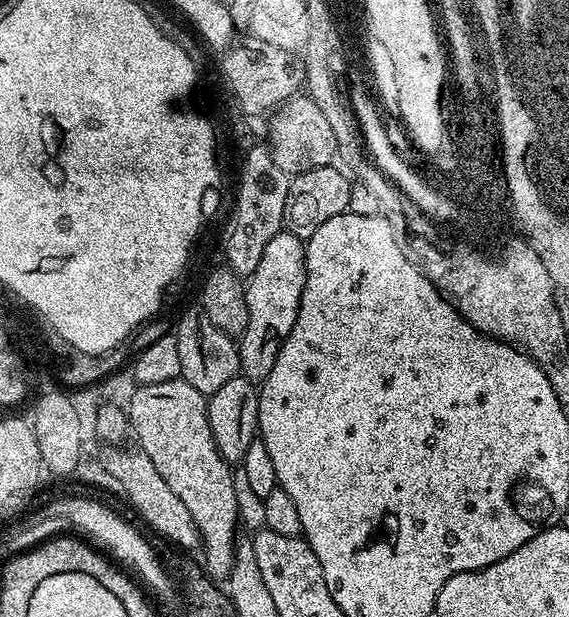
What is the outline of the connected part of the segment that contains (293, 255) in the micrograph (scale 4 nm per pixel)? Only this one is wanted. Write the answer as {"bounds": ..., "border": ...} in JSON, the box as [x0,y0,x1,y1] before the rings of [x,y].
{"bounds":[239,229,305,385],"border":[[[284,229],[263,248],[263,257],[255,273],[247,277],[245,300],[247,301],[247,329],[239,337],[241,353],[240,374],[255,385],[264,383],[275,365],[275,357],[299,313],[299,305],[305,288],[305,243],[299,236]]]}

